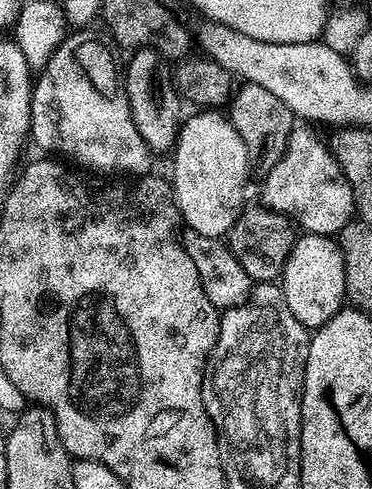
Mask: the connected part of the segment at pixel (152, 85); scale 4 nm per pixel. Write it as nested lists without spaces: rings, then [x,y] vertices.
[[[140,47],[133,52],[134,55],[124,63],[124,86],[128,105],[132,109],[132,121],[136,121],[136,129],[144,137],[151,152],[173,152],[174,144],[178,141],[178,129],[183,122],[183,100],[174,86],[171,76],[162,72],[163,56],[159,55],[154,47]]]

